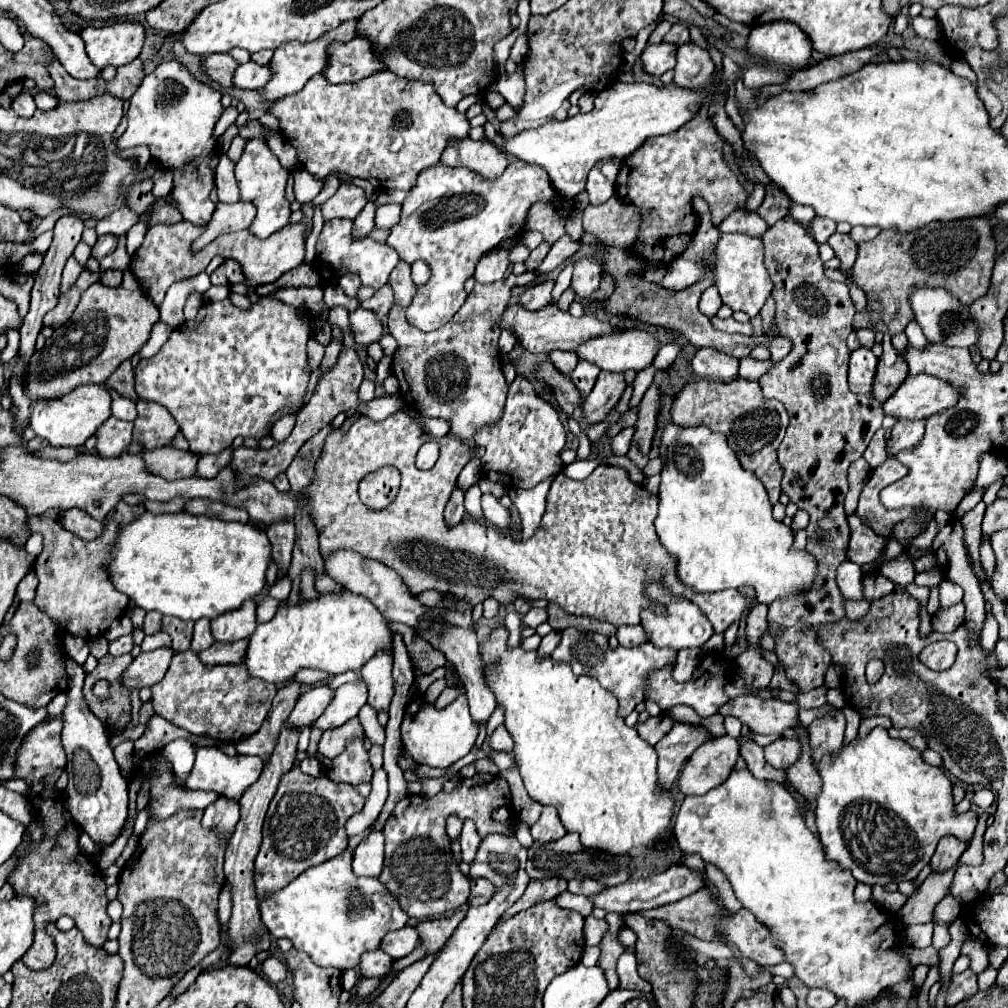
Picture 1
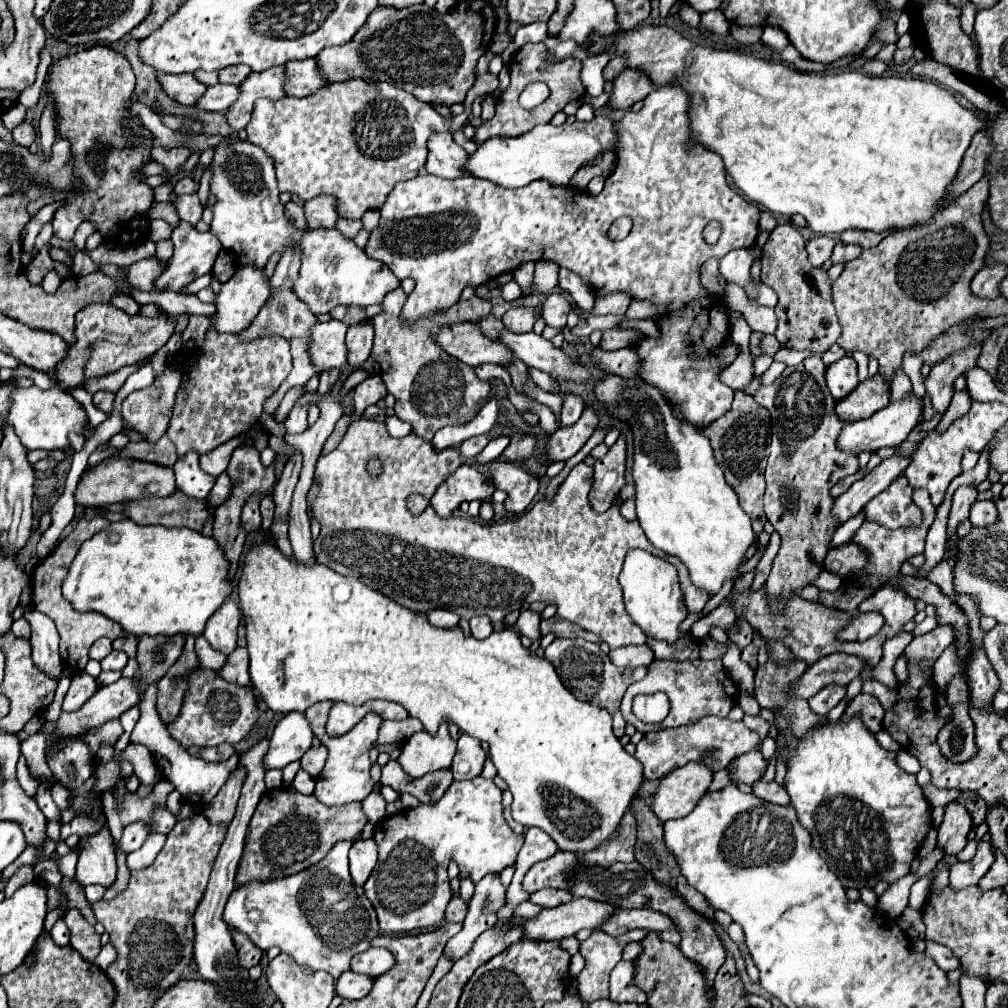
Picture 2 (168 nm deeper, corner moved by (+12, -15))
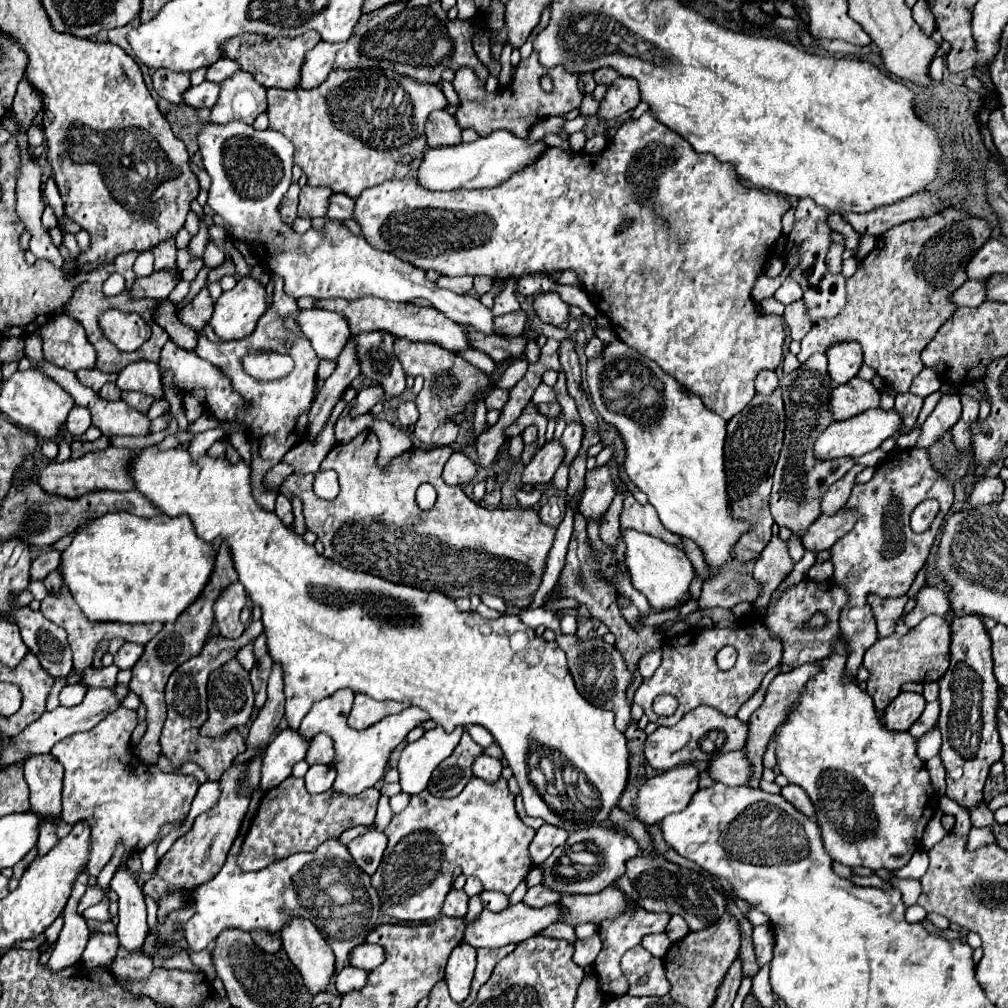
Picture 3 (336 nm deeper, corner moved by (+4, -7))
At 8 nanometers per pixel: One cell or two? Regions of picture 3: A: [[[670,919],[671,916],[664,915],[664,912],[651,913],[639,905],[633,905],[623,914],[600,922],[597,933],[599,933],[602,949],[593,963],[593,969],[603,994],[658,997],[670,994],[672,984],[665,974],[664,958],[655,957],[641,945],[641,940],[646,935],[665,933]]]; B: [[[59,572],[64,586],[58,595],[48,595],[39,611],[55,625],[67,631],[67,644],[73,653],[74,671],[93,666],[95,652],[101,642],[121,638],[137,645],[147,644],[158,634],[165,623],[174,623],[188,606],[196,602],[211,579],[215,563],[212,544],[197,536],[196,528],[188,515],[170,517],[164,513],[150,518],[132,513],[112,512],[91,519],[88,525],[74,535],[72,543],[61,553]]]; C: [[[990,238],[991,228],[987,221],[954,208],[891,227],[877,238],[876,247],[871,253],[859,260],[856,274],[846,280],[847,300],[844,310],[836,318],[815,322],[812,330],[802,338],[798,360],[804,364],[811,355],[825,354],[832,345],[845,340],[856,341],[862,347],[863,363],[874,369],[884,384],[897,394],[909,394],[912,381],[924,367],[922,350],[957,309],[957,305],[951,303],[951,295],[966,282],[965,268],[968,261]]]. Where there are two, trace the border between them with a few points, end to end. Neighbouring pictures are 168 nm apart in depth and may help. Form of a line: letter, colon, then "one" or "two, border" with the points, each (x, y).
A: two, border (640, 944), (638, 943), (633, 946), (620, 960), (620, 969), (628, 984), (627, 993)
B: two, border (64, 586), (76, 605), (91, 622), (147, 623), (158, 621), (164, 623)
C: one

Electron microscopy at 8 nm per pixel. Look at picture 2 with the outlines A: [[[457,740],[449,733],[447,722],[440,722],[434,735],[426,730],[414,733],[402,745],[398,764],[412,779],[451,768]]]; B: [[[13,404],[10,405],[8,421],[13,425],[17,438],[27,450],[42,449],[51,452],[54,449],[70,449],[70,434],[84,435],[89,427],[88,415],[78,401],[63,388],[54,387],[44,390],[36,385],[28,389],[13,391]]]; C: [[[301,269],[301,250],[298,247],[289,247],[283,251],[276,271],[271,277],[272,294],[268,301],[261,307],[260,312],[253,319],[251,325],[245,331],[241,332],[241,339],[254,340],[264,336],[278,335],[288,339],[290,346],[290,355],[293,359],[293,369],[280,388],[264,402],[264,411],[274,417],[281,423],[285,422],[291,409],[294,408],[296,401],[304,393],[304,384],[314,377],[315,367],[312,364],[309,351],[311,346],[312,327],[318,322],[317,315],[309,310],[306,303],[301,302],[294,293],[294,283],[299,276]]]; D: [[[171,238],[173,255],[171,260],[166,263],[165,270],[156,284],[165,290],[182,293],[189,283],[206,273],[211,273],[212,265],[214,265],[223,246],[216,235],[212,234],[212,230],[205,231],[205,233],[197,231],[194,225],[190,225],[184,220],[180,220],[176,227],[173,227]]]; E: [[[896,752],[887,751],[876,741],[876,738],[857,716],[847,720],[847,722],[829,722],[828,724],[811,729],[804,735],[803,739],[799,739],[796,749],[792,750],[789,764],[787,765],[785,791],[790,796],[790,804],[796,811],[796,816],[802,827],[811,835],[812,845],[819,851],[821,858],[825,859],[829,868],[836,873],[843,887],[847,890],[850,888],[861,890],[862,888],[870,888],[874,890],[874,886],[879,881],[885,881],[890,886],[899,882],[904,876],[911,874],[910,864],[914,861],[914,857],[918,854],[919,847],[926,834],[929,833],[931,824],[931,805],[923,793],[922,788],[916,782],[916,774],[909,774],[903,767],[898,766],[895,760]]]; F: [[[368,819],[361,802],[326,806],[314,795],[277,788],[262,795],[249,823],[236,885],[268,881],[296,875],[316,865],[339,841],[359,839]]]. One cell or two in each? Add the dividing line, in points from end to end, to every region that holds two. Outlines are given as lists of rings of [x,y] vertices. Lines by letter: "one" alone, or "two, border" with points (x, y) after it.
A: one
B: one
C: two, border (303, 386), (301, 384), (290, 388), (282, 397), (273, 415)
D: one
E: one
F: one

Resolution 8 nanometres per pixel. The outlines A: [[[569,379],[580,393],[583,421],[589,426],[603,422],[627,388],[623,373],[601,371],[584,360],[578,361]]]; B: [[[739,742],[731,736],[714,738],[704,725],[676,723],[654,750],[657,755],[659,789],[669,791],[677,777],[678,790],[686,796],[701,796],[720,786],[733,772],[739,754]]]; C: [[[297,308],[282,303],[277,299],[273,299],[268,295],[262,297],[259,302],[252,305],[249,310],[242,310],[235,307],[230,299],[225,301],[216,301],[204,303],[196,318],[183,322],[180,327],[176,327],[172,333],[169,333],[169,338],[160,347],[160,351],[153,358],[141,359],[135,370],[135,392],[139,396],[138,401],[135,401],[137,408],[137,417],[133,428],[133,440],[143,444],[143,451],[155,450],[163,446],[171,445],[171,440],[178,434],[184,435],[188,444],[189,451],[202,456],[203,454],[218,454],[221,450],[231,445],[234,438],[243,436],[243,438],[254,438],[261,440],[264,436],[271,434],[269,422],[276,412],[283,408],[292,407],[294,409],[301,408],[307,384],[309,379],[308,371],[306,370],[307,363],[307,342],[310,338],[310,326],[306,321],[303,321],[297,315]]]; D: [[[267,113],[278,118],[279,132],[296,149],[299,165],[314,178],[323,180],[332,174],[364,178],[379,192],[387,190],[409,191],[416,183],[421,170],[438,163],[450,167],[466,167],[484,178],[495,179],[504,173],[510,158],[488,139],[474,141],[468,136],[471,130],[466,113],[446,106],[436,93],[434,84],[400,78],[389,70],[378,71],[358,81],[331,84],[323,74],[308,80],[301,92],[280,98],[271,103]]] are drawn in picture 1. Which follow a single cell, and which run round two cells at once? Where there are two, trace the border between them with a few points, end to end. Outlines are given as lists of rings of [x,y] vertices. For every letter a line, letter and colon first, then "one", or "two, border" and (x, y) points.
A: two, border (601, 371), (593, 387), (582, 400)
B: two, border (713, 737), (704, 741), (687, 758), (678, 773), (679, 776)
C: two, border (139, 399), (160, 403), (176, 421), (179, 431)
D: two, border (467, 135), (454, 138), (443, 149), (439, 157), (440, 162)

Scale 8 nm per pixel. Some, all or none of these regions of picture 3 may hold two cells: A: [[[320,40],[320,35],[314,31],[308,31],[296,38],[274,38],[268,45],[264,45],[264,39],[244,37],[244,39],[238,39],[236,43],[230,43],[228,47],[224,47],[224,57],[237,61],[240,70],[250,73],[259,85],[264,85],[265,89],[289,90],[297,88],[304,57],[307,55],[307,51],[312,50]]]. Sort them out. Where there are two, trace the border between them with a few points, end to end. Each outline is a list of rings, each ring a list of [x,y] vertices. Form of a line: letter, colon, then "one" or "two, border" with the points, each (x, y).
A: one

